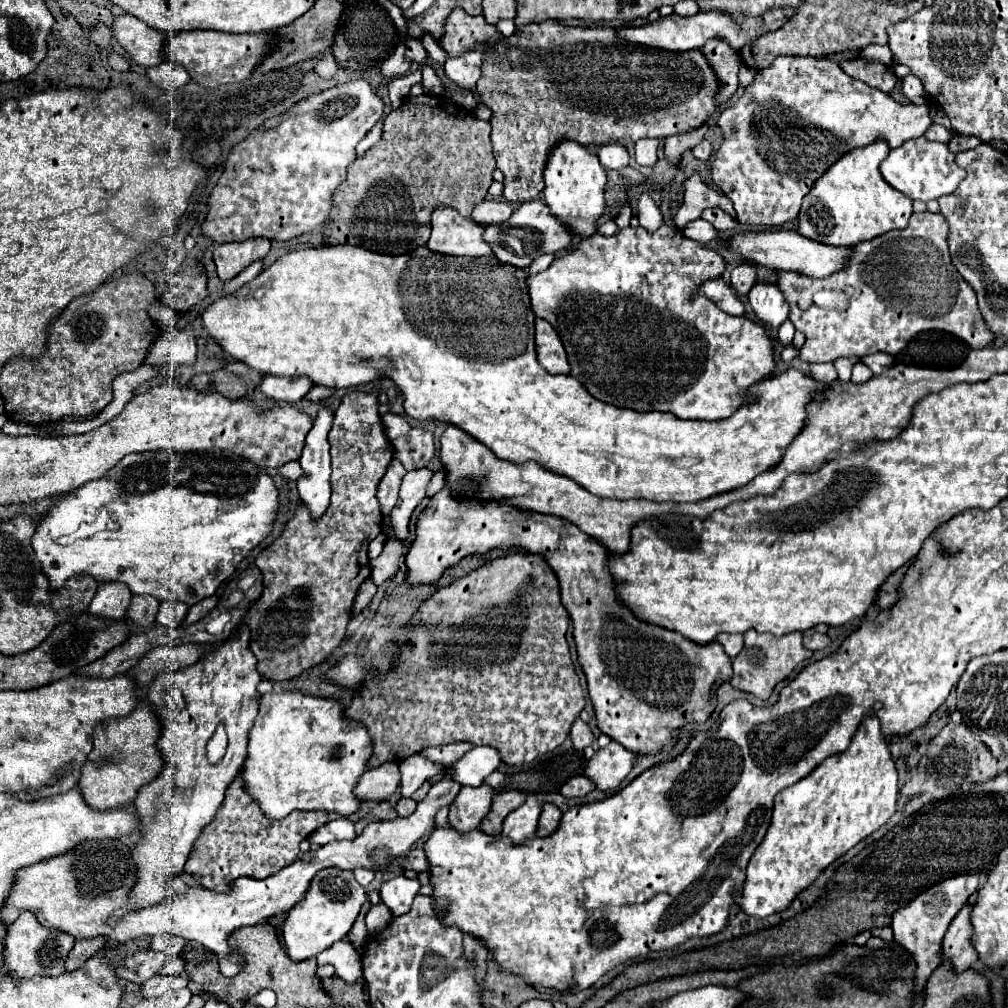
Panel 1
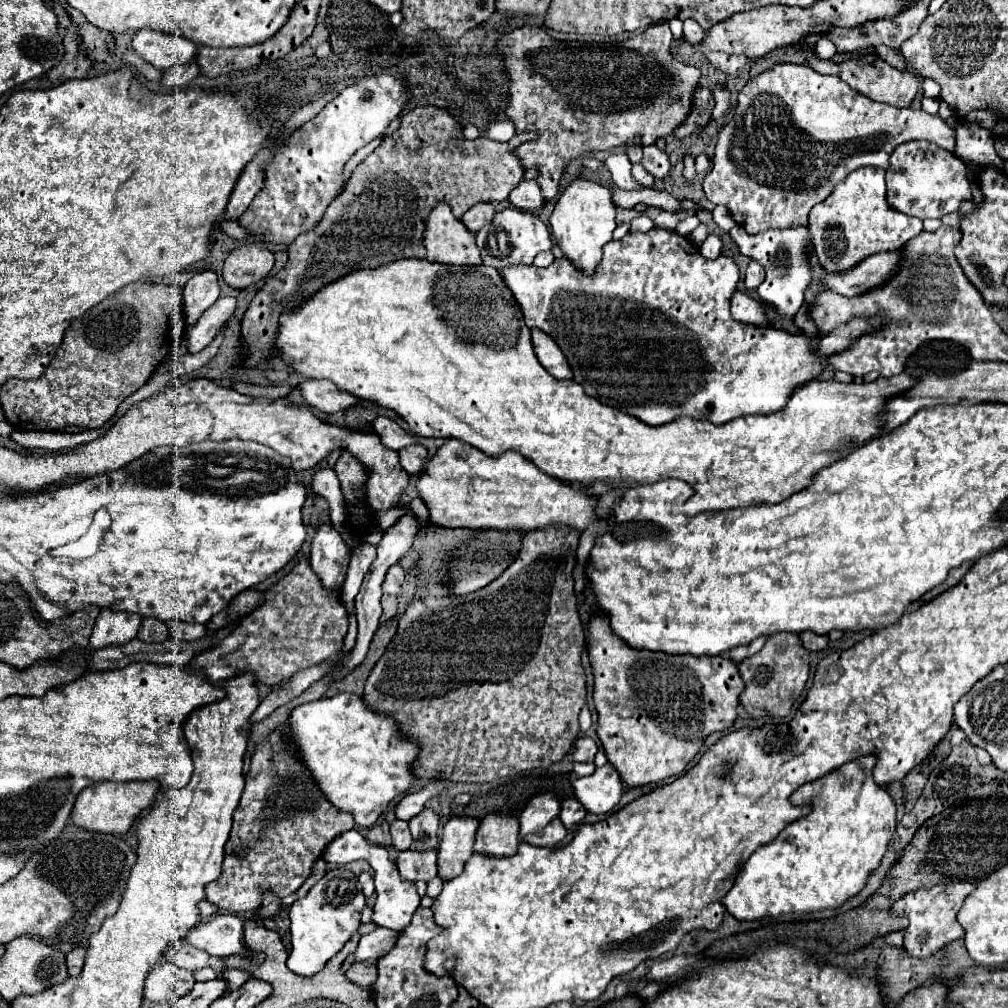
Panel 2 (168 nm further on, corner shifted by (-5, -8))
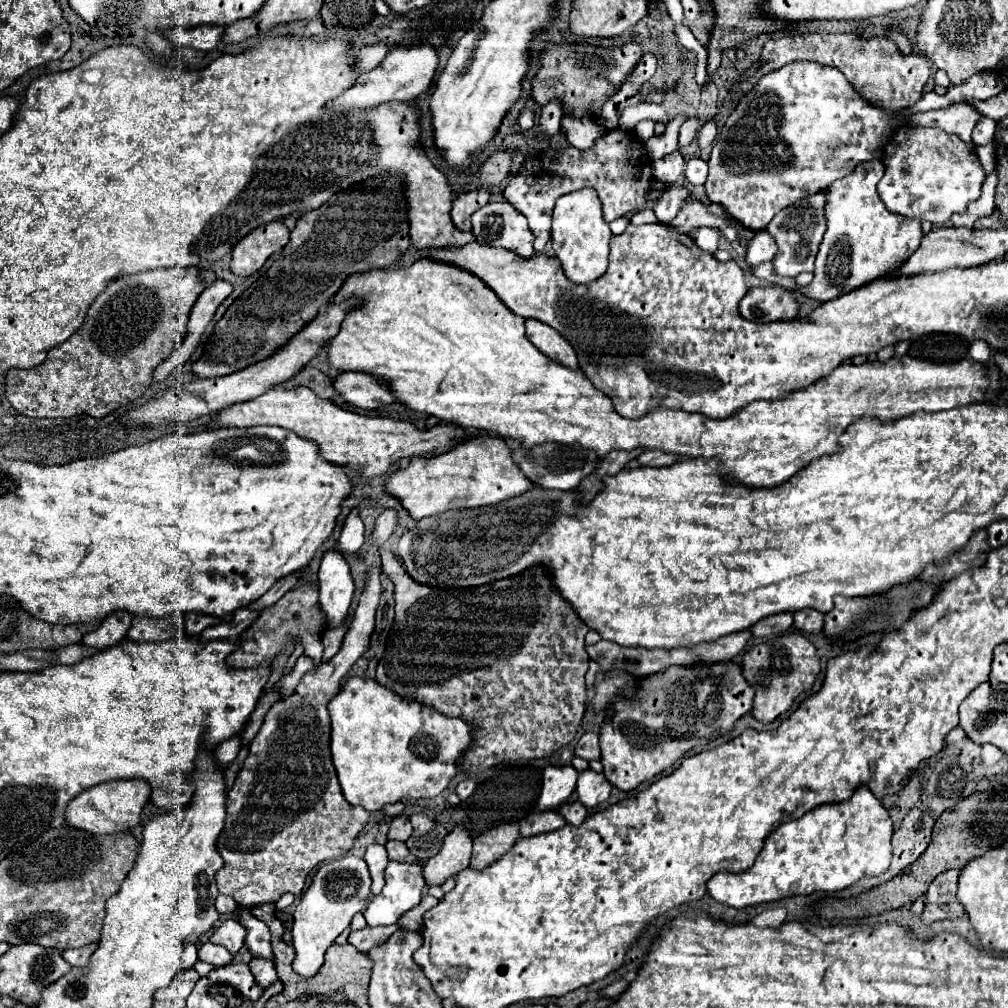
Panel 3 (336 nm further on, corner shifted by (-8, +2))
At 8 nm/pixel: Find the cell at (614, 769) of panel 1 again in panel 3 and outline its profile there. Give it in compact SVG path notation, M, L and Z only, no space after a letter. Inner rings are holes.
M586 769L578 775L576 793L578 793L578 801L586 809L592 809L592 807L604 803L610 797L610 791L612 791L612 785L606 781L604 773L596 773L592 769Z

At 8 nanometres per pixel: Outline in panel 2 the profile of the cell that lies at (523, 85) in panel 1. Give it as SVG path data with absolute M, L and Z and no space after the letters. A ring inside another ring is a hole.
M667 23L651 25L647 31L625 39L623 43L595 43L581 61L561 59L563 49L573 49L575 43L553 39L543 27L519 27L497 41L497 51L503 61L503 69L509 83L509 103L505 115L515 125L515 133L537 133L533 141L521 143L513 153L525 169L537 167L537 185L543 199L553 199L559 193L559 179L569 161L583 157L591 151L615 149L615 147L643 147L661 137L671 135L683 125L693 109L693 93L699 87L701 71L673 57L671 53L671 29Z

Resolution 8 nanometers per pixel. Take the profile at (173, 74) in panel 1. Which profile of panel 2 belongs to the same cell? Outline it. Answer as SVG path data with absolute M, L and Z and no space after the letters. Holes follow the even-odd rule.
M191 61L187 65L177 65L177 67L171 67L163 73L161 77L161 83L167 87L167 89L177 89L177 87L185 87L189 81L193 81L195 77L199 75L199 67Z

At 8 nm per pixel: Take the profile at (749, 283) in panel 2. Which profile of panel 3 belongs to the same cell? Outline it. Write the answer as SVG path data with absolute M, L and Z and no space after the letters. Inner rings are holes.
M762 231L762 233L756 233L756 237L750 241L746 261L750 265L758 265L758 263L770 261L774 255L776 255L776 241L768 231Z

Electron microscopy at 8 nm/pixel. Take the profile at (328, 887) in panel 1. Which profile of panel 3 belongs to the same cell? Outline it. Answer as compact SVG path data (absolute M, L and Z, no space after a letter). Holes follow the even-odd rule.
M346 855L336 861L324 863L312 879L310 889L300 897L292 917L292 943L296 949L294 969L302 977L314 977L322 963L326 949L334 943L334 939L350 925L352 917L368 905L370 895L370 875L366 861L362 857Z

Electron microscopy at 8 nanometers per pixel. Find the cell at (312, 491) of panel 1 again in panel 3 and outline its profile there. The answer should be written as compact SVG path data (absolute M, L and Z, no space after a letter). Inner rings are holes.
M328 551L320 563L320 607L330 629L340 627L348 615L354 583L346 559L338 551Z

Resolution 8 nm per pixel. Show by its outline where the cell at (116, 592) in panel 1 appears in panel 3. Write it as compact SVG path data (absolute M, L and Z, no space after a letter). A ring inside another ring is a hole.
M112 613L112 617L104 619L96 631L86 633L82 637L82 645L94 647L94 649L104 649L104 647L116 645L126 637L130 623L132 623L130 613Z

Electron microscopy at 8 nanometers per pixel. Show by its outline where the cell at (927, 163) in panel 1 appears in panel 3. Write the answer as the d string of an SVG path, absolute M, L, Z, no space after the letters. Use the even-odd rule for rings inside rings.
M896 129L880 161L884 165L884 177L878 183L878 195L886 209L908 219L930 221L938 227L946 225L954 213L964 213L966 207L980 197L986 179L976 149L960 141L958 135L942 129Z

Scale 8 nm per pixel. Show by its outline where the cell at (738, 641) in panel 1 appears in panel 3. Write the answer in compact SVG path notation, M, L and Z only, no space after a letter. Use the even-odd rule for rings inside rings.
M778 613L772 617L760 619L756 625L752 625L754 637L766 637L766 635L780 635L792 627L792 615L790 613Z

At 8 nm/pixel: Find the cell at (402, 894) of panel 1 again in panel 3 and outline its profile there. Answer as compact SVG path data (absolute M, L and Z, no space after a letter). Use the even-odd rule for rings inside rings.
M390 861L386 867L386 885L364 911L368 927L394 925L398 919L422 901L422 867L418 863Z

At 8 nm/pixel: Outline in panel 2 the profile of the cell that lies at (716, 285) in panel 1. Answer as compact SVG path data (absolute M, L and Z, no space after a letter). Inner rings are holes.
M735 291L731 297L731 315L735 321L749 323L749 325L767 325L763 305L749 297L747 293Z

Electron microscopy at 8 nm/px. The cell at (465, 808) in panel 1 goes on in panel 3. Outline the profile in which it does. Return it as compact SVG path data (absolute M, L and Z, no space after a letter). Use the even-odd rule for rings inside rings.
M454 829L442 843L442 849L438 851L428 865L424 865L424 889L432 885L442 885L448 877L458 875L462 869L468 867L472 853L472 839L462 829Z

